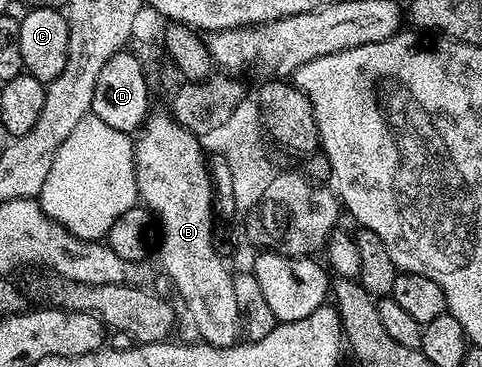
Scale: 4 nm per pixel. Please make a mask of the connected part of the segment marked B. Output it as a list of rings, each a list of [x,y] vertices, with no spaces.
[[[151,114],[137,132],[134,144],[134,172],[138,198],[147,211],[154,216],[157,226],[162,231],[162,244],[157,244],[156,255],[162,262],[168,278],[174,282],[176,290],[186,302],[186,311],[192,322],[198,326],[197,338],[214,347],[233,347],[240,339],[240,324],[236,309],[236,292],[232,290],[234,275],[225,267],[224,259],[213,251],[213,235],[216,230],[216,200],[214,185],[210,178],[207,160],[202,160],[204,150],[199,143],[199,136],[184,129],[173,115]]]

